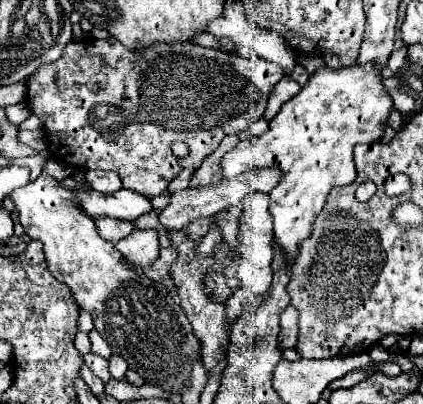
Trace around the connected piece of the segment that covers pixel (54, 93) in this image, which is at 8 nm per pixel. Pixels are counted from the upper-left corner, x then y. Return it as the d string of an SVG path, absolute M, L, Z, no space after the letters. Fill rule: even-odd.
M107 37L107 39L95 39L95 41L83 41L83 43L71 41L69 45L65 45L63 55L61 55L59 61L55 61L53 65L41 67L37 73L33 73L33 77L27 79L27 101L33 107L33 113L43 121L43 129L47 133L47 149L57 161L61 161L65 165L71 165L75 169L81 169L81 171L89 171L89 169L115 171L121 177L123 187L139 191L147 199L153 199L153 197L159 197L167 189L167 185L185 167L199 169L201 163L217 149L217 145L221 143L223 137L237 135L237 133L245 131L249 127L249 123L261 119L263 111L265 111L265 105L267 105L267 99L269 99L269 93L275 87L275 83L279 83L283 79L283 75L285 75L283 67L279 67L277 63L261 59L257 53L251 53L249 57L241 57L237 53L223 53L223 51L207 49L207 47L201 47L201 45L195 45L195 43L193 45L155 45L155 47L141 49L141 51L129 51L117 39ZM175 141L183 141L189 147L187 157L175 157L173 155L171 145Z

